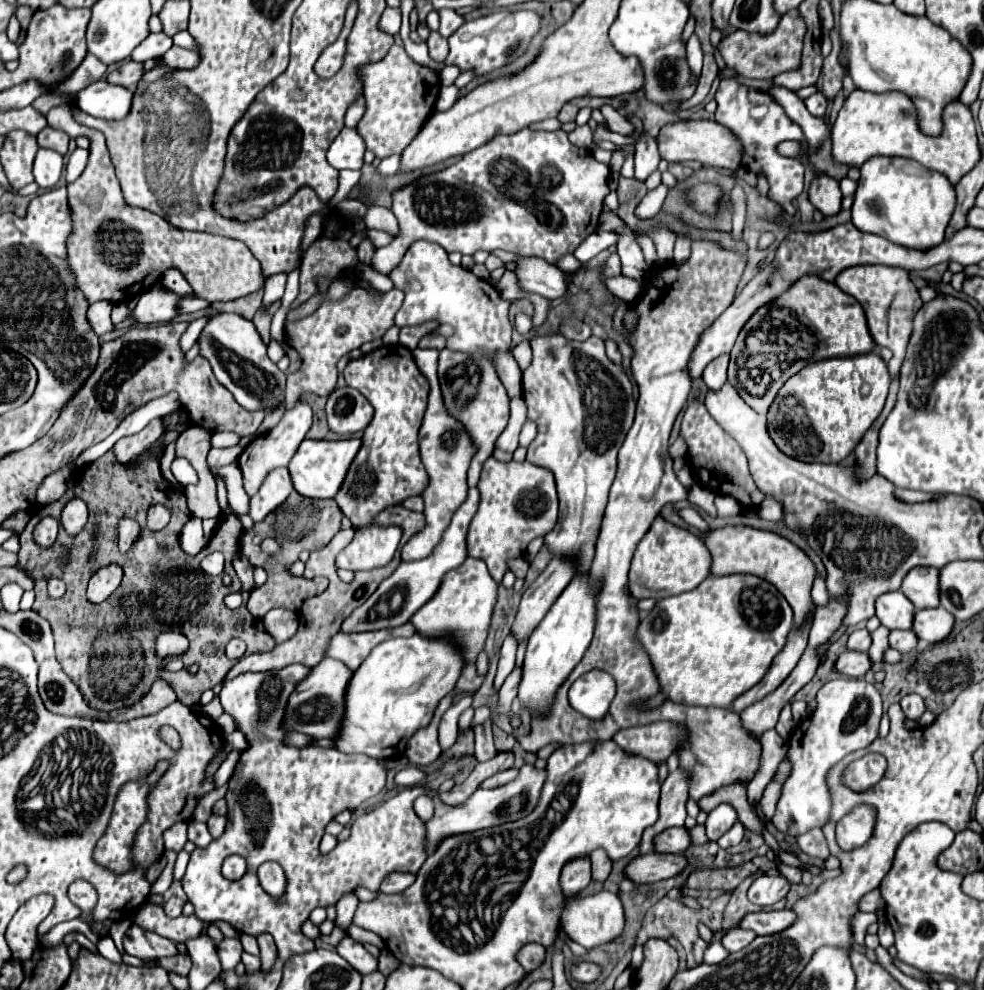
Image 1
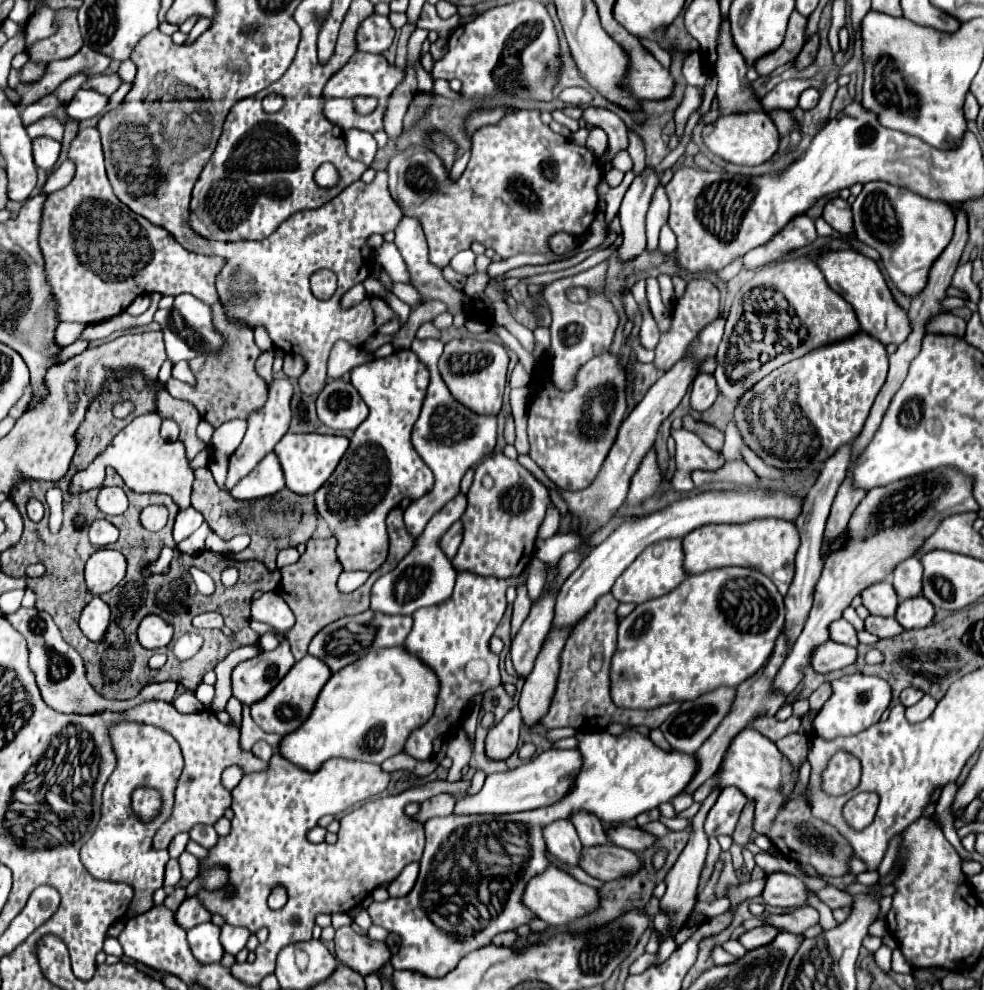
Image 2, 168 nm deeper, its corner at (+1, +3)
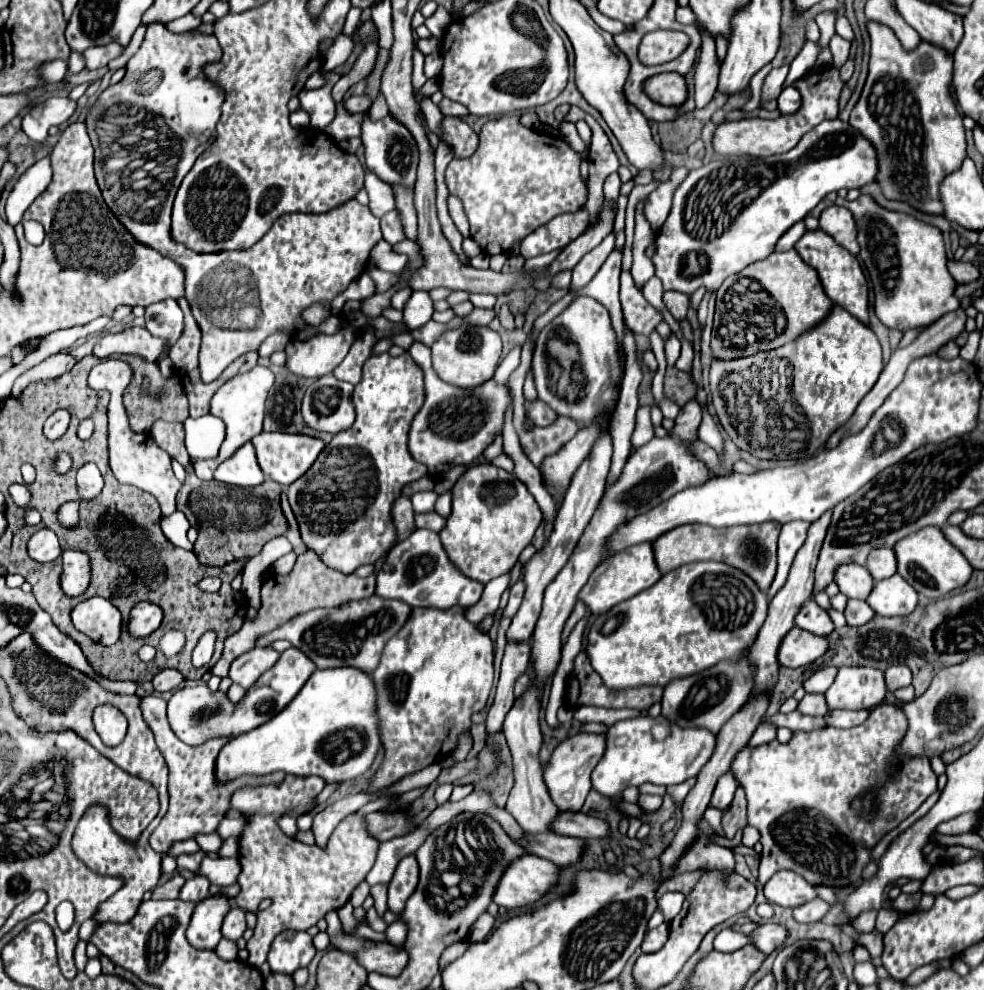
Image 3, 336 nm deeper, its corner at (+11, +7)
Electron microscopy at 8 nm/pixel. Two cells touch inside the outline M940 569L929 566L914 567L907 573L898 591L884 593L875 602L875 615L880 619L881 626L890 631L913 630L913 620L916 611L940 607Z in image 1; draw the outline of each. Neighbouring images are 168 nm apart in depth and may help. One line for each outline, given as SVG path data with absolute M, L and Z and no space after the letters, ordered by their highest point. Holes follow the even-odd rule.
M914 567L905 576L900 590L913 602L916 611L940 607L940 569Z
M901 590L884 593L875 602L875 615L890 631L913 630L916 608Z

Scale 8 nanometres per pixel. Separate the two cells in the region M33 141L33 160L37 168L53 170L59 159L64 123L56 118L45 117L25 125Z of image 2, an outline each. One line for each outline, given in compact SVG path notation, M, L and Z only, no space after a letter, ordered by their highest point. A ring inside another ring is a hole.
M50 116L25 125L25 128L32 141L41 136L49 137L49 139L54 139L58 142L63 139L64 123Z
M41 136L33 140L33 160L37 168L53 170L59 159L61 143Z

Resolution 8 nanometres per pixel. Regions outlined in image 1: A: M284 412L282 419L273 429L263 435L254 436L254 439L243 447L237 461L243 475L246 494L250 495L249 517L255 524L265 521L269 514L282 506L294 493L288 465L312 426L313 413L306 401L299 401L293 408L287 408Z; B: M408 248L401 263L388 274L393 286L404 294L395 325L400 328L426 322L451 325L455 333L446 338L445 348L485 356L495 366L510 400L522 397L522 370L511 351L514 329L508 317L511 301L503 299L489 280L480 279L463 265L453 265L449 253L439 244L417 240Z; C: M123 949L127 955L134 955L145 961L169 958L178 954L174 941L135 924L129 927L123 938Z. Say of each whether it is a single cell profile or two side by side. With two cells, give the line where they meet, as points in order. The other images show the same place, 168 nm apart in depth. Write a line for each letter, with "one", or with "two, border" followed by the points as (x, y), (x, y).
A: two, border (287, 467), (278, 466), (274, 468), (264, 478), (257, 491), (250, 496)
B: one
C: one

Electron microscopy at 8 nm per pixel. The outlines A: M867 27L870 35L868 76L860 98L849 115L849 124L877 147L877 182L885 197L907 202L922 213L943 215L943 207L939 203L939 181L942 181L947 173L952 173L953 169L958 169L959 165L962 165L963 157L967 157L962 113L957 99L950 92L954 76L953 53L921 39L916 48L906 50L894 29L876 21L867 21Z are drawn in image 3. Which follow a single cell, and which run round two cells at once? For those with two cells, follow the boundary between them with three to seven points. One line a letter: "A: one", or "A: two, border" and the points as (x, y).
A: one

